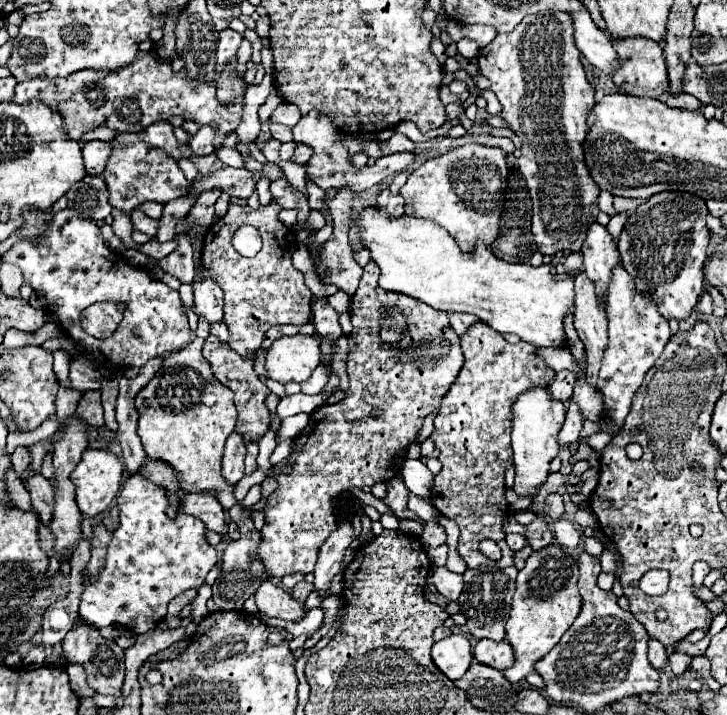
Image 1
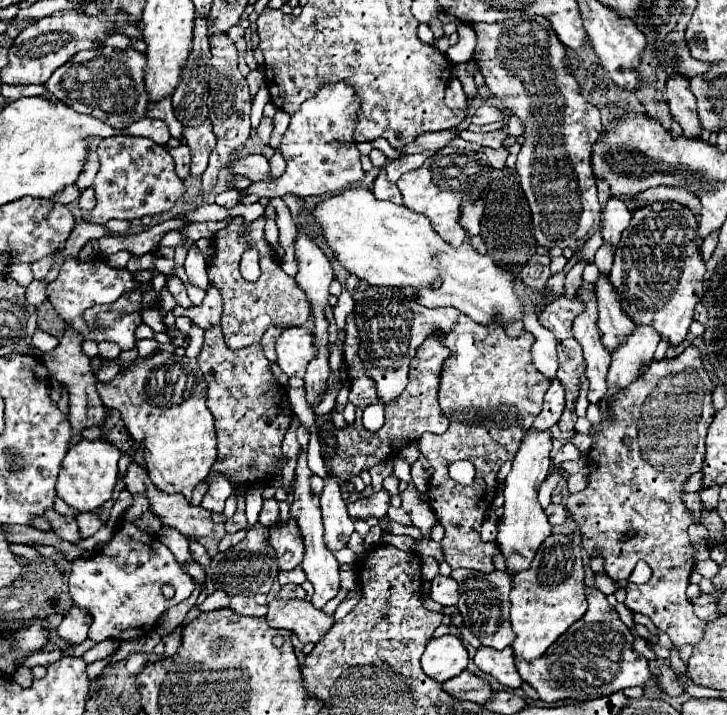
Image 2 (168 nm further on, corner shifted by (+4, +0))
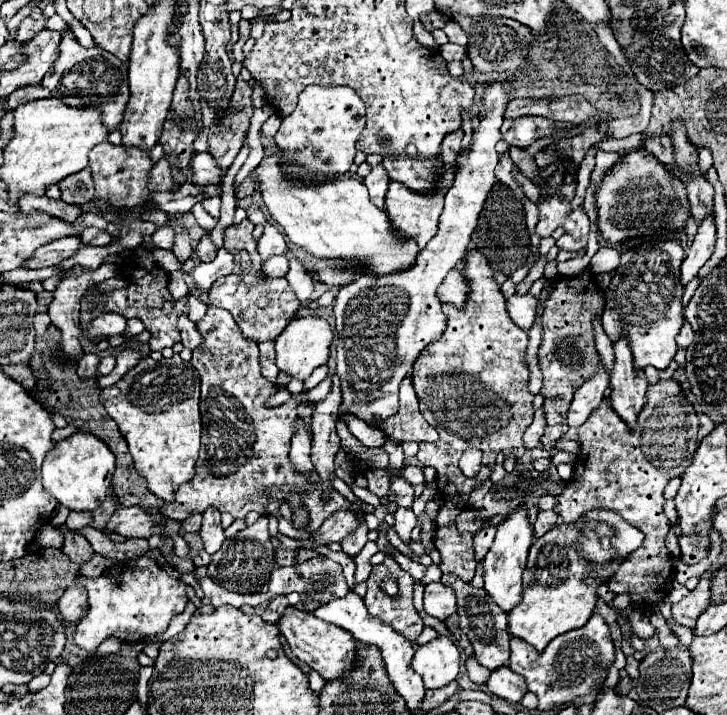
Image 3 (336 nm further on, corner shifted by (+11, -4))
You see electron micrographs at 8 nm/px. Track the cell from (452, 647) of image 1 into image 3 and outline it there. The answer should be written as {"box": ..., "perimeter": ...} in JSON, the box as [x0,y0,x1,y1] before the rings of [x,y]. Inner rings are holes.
{"box":[411,637,459,689],"perimeter":[[[437,637],[415,649],[411,665],[423,677],[425,689],[439,689],[455,681],[459,673],[459,651],[449,637]]]}

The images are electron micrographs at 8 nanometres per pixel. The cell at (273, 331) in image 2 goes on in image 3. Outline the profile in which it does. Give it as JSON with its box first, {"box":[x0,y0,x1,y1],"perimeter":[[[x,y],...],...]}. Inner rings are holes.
{"box":[259,341,283,389],"perimeter":[[[265,341],[259,343],[259,351],[261,351],[261,375],[265,375],[267,381],[271,381],[277,389],[283,389],[281,385],[277,385],[277,365],[275,365],[275,347],[273,341]]]}

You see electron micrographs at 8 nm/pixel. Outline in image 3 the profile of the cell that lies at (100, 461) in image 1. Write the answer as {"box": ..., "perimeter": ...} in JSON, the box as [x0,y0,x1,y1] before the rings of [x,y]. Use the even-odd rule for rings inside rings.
{"box":[43,431,115,511],"perimeter":[[[77,431],[67,439],[55,443],[53,451],[43,461],[43,487],[67,509],[73,511],[95,511],[107,497],[111,477],[115,471],[115,457],[109,447],[93,437],[91,433]]]}

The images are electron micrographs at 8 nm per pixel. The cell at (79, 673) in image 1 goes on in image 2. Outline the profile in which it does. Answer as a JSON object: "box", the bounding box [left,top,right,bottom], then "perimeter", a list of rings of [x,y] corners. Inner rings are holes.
{"box":[86,655,111,681],"perimeter":[[[109,655],[108,657],[106,657],[104,659],[94,661],[87,665],[86,672],[87,672],[89,680],[92,681],[92,680],[96,679],[96,677],[100,676],[104,667],[110,663],[111,655]],[[104,659],[108,659],[108,661],[104,661]]]}

